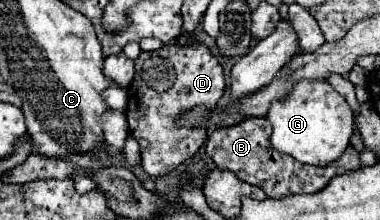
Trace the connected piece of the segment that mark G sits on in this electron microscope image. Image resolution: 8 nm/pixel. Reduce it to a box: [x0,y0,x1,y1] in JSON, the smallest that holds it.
[268,80,355,166]

